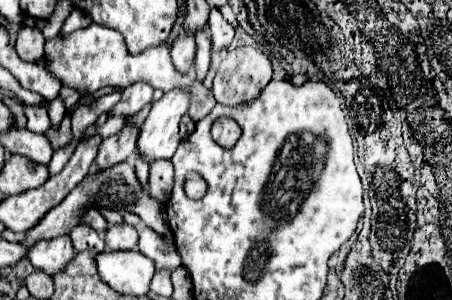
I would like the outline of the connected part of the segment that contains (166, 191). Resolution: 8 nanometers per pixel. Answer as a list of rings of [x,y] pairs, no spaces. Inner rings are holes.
[[[164,159],[164,161],[154,161],[150,165],[150,179],[148,179],[148,193],[156,199],[166,203],[172,195],[172,185],[174,185],[174,165]]]

